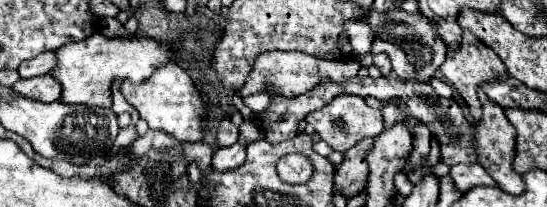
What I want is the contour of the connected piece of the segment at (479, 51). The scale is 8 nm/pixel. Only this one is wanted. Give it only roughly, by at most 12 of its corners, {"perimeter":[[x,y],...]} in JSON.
{"perimeter":[[472,32],[448,48],[440,74],[480,120],[478,84],[508,72]]}

